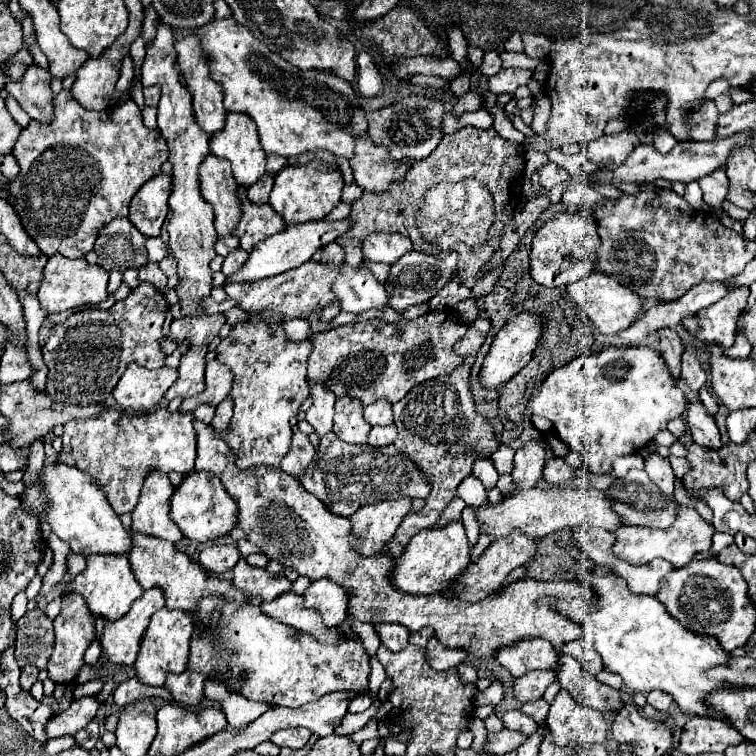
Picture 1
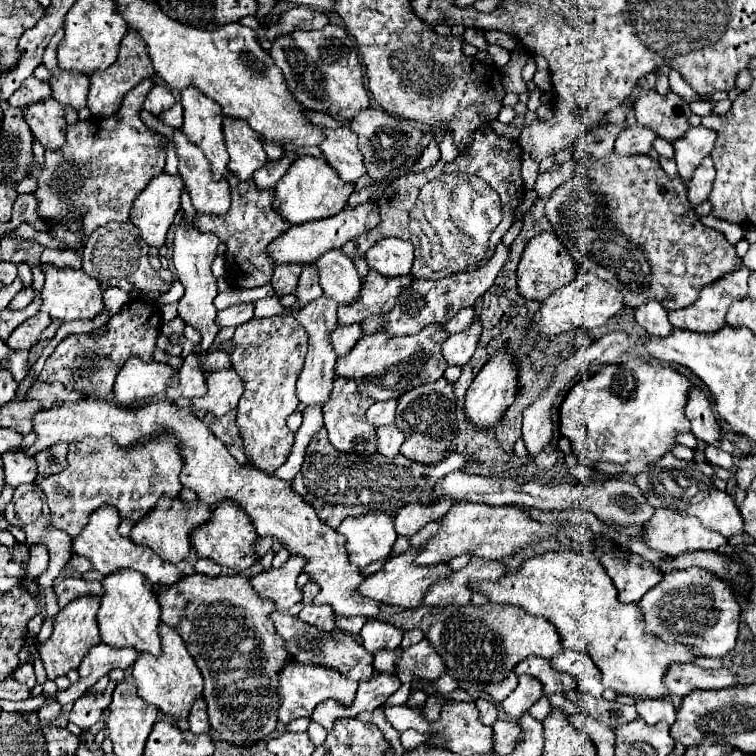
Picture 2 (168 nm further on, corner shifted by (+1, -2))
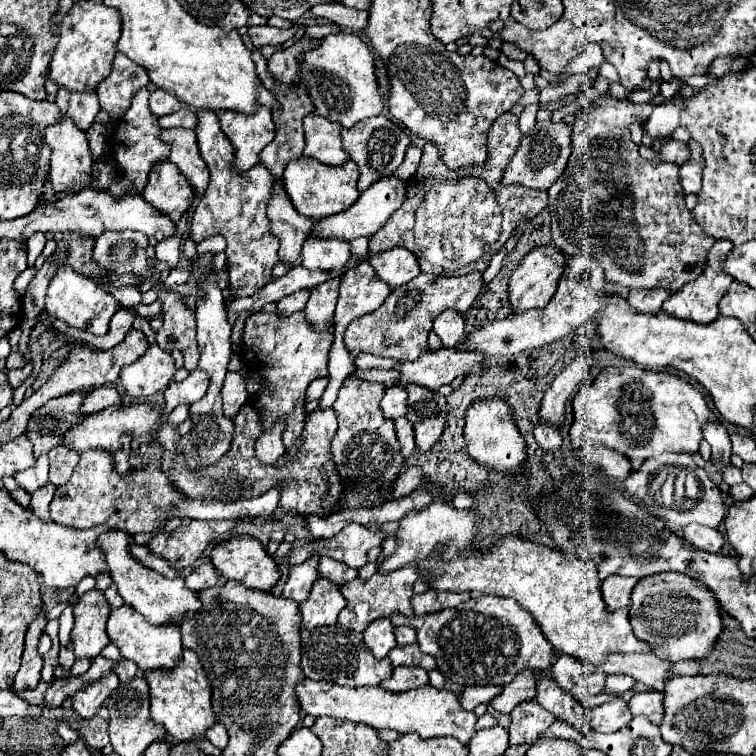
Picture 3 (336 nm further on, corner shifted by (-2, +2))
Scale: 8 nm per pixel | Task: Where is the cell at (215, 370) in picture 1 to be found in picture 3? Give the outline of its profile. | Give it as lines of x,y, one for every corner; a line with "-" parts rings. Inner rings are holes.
228,372
224,386
222,386
222,412
226,418
234,418
238,414
238,410
244,406
244,402
248,400
248,392
246,392
246,382
238,372

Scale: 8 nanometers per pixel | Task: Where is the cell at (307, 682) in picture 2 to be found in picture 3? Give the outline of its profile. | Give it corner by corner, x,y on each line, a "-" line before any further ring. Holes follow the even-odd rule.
302,680
296,686
298,702
300,702
300,714
306,716
334,716
340,720
350,722
362,722
372,728
392,728
398,732
416,732
422,738
440,738
440,736
454,736
464,746
468,746
470,738
476,732
476,716
474,712
468,712
462,708
460,698
450,690
436,690
434,686
426,684
410,692
394,694
386,692
380,686
362,686
362,688
350,688
332,684
328,680

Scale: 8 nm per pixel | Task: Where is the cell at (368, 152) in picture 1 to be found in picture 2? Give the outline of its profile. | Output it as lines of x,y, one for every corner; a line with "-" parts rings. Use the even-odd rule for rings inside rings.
341,126
337,130
323,130
325,140
319,146
325,160
331,162
331,168
339,172
339,176
347,182
355,182
365,174
363,156
357,148
357,138
351,134
347,126

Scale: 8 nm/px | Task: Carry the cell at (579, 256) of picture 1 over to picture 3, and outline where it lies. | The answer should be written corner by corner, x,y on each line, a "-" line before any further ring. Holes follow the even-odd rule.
538,246
538,248
530,250
522,258
522,262
514,270
514,274
510,276
510,304
512,304
514,312
524,312
530,308
542,308
546,302
550,302
550,298
554,296
558,282
564,274
564,268
566,268
566,258
558,248

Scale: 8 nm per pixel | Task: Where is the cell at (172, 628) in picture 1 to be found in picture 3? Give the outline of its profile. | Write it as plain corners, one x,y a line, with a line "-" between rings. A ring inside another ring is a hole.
184,648
182,660
174,668
164,670
146,670
144,680
150,688
150,716
154,722
160,722
176,742
184,742
196,736
204,736
206,730
216,724
216,716
210,704
210,682
204,674
202,662
194,650

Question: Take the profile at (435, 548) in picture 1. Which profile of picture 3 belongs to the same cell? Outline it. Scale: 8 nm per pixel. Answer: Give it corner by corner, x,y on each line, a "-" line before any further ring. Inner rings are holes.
402,566
400,570
394,570
392,574
384,574
380,570
376,570
376,574
368,580
362,580
362,578
354,578
350,582
346,582
340,592
342,596
346,598
346,606
342,612
340,612
340,624
354,630
354,632
364,632
366,626
372,622
372,620
378,620
378,618
384,618
384,616
390,616
392,612
400,612
404,616
414,616
414,610
412,610
412,604
410,604
410,598
414,596
414,582
418,580
420,576
420,570
414,568
414,566

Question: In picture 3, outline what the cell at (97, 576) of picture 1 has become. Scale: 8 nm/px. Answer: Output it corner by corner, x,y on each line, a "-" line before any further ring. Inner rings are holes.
124,604
120,608
110,610
110,618
108,618
108,624
106,624
106,634
118,646
122,658
136,662
140,670
172,668
174,664
178,664
178,658
182,658
180,628
176,624
154,626
142,614
134,612
134,608
130,608
130,604

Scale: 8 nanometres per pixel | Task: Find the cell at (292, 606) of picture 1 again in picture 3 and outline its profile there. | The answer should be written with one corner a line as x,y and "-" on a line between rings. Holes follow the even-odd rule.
342,624
322,626
314,630
302,630
302,672
312,680
330,680
342,686
376,686
392,672
392,664
388,658
374,658
374,654
364,646
362,638
350,632

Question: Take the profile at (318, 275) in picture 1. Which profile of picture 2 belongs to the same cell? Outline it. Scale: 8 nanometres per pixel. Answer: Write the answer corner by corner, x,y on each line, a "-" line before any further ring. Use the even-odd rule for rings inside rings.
281,264
281,266
275,266
275,272
273,272
273,278
271,278
271,284
273,284
273,290
279,294
279,296
285,296
285,294
293,294
295,288
297,288
297,278
301,274
301,264

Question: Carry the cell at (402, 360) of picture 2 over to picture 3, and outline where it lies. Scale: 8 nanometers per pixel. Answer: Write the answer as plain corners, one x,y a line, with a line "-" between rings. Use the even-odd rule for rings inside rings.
440,348
440,350
426,350
414,362
400,360
396,370
400,372
398,386
408,384
422,384
428,388
440,388
442,384
450,384
460,374
470,374
472,370
478,372
482,364
478,354
462,354
456,350

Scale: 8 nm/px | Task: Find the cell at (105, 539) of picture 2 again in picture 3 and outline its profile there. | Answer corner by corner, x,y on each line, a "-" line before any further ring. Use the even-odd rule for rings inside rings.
112,528
98,536
98,548
102,550
106,564
110,568
112,582
118,586
120,596
126,604
130,604
136,612
140,612
148,622
152,624
166,624
176,622
180,624
184,614
194,614
200,608
200,600
196,592
186,588
184,578
164,578
156,574
154,570
142,566
132,554
130,554
130,534
118,528

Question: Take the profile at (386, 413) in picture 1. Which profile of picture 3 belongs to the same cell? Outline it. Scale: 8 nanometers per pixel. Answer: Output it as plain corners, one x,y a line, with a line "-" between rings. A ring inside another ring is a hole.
392,386
386,390
380,400
380,410
388,420
396,420
406,414
406,390
400,386

